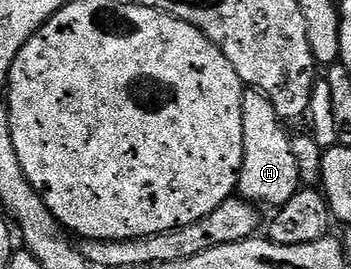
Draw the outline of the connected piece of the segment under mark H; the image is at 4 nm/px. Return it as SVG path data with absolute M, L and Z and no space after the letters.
M245 89L242 100L242 144L244 159L240 169L239 197L255 202L261 207L278 208L301 189L298 160L294 160L294 148L290 134L284 131L285 123L274 112L274 104L262 92Z

